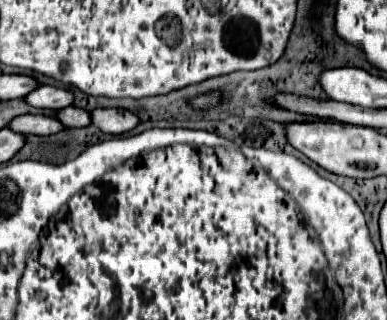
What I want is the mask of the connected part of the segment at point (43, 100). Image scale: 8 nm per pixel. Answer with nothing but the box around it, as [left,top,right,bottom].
[23,86,73,110]

